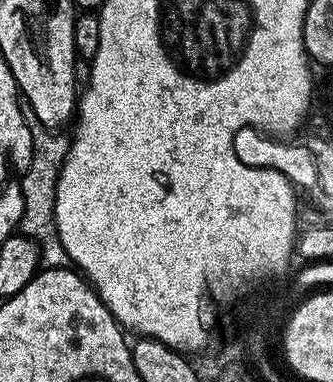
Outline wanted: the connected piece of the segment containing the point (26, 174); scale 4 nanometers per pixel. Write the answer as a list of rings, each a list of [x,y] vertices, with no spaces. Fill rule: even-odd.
[[[23,105],[22,115],[32,134],[34,151],[30,157],[30,163],[26,165],[25,170],[21,171],[20,174],[22,199],[24,200],[20,230],[25,237],[34,239],[35,243],[40,247],[41,261],[47,267],[62,268],[67,265],[68,259],[62,247],[62,241],[54,232],[52,221],[54,217],[54,188],[58,182],[58,172],[64,154],[60,146],[58,150],[58,142],[54,139],[55,131],[51,127],[45,126],[39,120],[38,114],[32,112],[30,106]]]

